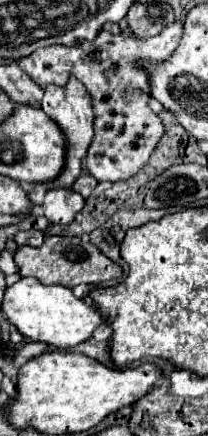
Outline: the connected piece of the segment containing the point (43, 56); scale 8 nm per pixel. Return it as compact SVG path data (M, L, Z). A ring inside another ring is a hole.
M182 21L166 25L158 35L138 39L130 31L118 35L100 31L90 43L78 43L78 47L42 47L28 57L18 59L18 65L38 83L42 89L50 83L64 87L74 75L86 87L94 101L94 139L86 153L86 169L98 181L126 181L134 177L150 159L154 147L164 135L160 117L148 107L150 77L144 69L144 61L162 63L178 47L182 39Z

